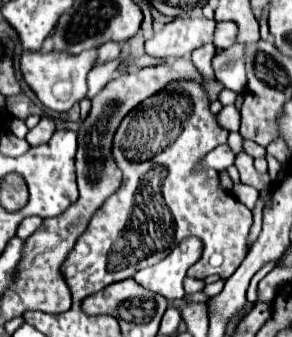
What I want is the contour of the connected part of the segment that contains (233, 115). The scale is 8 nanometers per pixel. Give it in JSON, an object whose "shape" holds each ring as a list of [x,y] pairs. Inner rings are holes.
{"shape":[[[227,105],[221,109],[221,113],[217,115],[217,123],[227,129],[227,131],[239,131],[239,111],[235,109],[235,105]]]}

